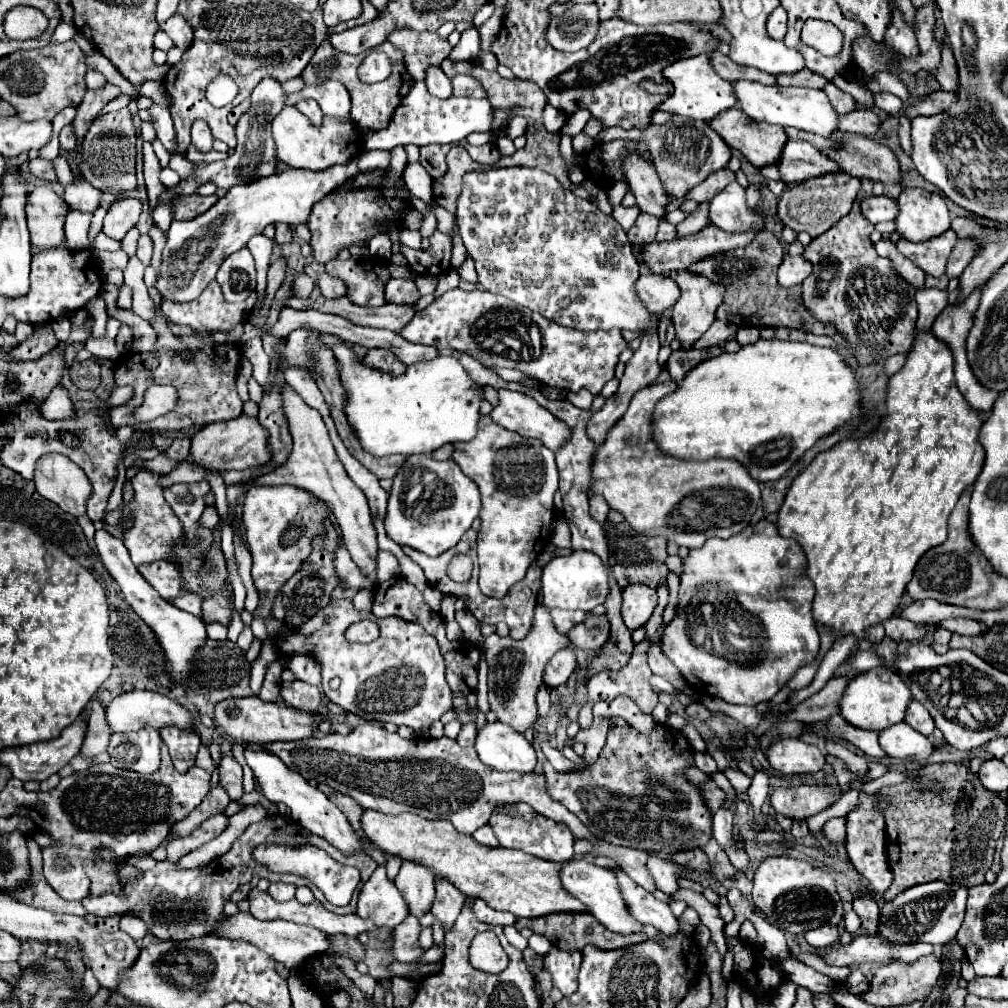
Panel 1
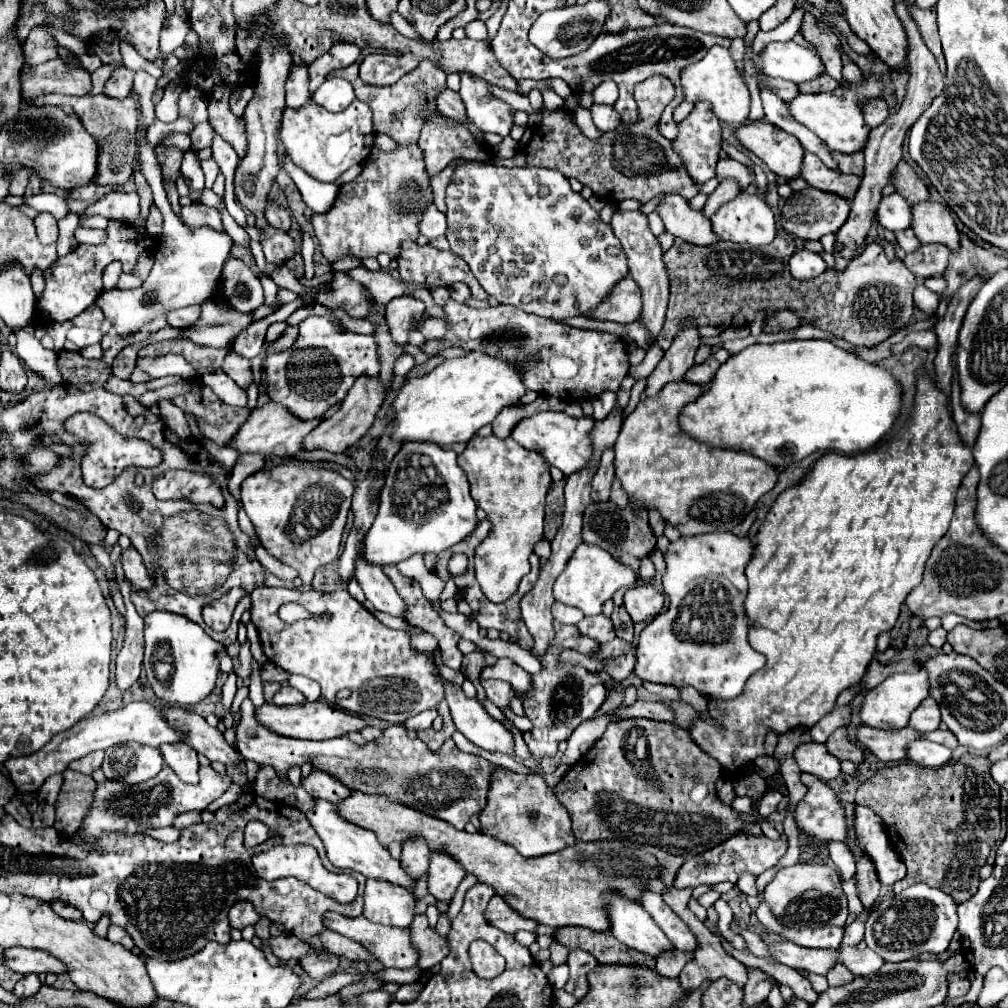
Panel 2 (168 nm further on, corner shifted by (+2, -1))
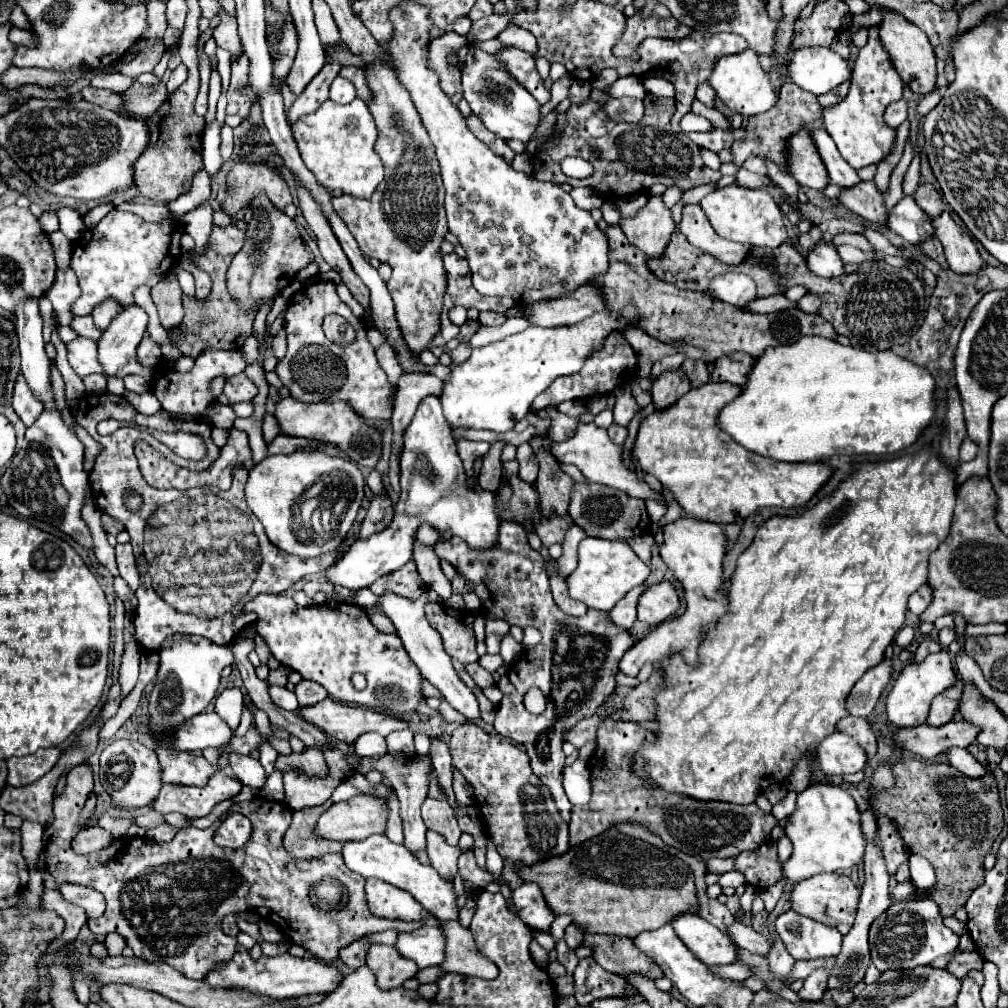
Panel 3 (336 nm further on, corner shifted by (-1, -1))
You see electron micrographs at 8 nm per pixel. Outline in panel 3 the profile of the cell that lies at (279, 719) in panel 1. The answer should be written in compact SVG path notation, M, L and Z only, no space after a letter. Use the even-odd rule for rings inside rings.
M330 698L322 700L322 704L314 704L312 708L300 708L300 716L326 734L336 736L338 740L344 740L348 744L354 744L356 738L366 732L388 736L390 732L408 728L408 722L404 722L402 718L372 712L362 706L340 704Z

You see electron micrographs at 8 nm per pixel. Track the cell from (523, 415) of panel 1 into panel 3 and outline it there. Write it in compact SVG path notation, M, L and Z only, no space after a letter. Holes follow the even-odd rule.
M578 424L578 430L576 430L576 436L566 440L566 442L554 442L552 444L552 454L558 462L564 462L564 464L574 464L580 468L580 472L590 480L590 482L598 482L598 484L606 484L610 488L616 488L620 492L626 492L628 496L632 498L642 498L642 500L656 500L656 502L664 502L668 504L668 500L652 490L648 484L644 484L638 474L626 466L622 462L622 452L624 452L624 446L622 444L614 444L610 438L608 438L608 432L598 428L596 424Z

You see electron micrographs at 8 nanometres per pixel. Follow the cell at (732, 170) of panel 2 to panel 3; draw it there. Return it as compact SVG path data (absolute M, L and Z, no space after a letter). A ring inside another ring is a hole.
M784 84L780 90L780 100L774 110L768 110L756 116L756 126L746 126L746 136L736 140L732 144L732 154L734 154L734 164L742 166L746 158L750 156L760 156L764 160L772 160L782 174L788 174L788 134L794 134L802 128L808 130L818 130L824 128L824 118L822 118L822 106L818 104L818 98L806 90L802 90L796 84Z

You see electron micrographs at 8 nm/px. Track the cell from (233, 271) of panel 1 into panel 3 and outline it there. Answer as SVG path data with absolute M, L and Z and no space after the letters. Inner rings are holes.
M250 336L250 338L244 342L244 346L242 346L240 350L242 350L244 356L246 356L246 364L252 364L252 362L256 360L256 356L258 356L258 344L256 344L256 338Z

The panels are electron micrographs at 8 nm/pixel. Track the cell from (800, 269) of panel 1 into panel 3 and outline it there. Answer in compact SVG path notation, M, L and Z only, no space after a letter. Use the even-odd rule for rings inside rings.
M814 246L806 256L808 268L822 278L838 278L844 274L844 262L834 246Z

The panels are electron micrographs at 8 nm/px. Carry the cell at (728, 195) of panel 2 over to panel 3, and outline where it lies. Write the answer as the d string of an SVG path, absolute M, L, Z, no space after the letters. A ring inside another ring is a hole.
M740 168L736 174L736 184L746 186L746 188L764 188L764 186L772 186L774 182L770 180L770 176L760 176L760 174Z

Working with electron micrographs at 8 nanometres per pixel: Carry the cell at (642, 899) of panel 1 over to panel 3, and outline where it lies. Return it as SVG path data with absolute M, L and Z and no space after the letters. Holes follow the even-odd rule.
M684 914L672 922L672 928L684 940L684 944L694 952L696 958L704 960L710 966L724 966L738 962L738 950L732 940L700 918L698 914Z

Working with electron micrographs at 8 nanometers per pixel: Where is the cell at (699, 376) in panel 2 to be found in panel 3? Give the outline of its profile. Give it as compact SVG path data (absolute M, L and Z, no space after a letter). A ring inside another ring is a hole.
M736 352L736 356L726 356L720 358L714 364L714 372L712 372L712 380L714 382L730 382L730 384L746 384L748 380L748 372L754 366L754 358L752 356L744 356L742 352Z

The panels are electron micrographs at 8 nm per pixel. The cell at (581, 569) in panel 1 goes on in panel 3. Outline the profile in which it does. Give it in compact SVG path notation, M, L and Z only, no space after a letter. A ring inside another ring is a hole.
M584 538L578 546L578 566L568 576L568 590L574 600L584 602L588 608L610 610L618 600L626 596L634 586L644 584L650 574L650 566L644 564L628 542Z

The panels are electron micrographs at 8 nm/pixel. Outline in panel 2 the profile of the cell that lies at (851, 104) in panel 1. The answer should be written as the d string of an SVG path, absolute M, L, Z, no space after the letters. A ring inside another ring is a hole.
M865 100L861 104L861 112L865 116L865 124L869 124L871 128L879 126L885 122L885 118L889 116L889 110L887 110L887 104L883 100Z

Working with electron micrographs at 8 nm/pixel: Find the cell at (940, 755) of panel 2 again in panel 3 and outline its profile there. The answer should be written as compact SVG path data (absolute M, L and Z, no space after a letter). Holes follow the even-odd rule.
M950 748L946 752L948 762L958 768L962 774L966 774L968 778L982 778L988 772L988 764L976 760L968 750L964 748Z

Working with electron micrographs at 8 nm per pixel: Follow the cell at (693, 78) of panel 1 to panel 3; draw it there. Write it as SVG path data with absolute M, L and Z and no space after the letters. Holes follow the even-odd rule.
M746 50L740 56L724 56L718 60L712 76L708 78L712 88L716 90L718 98L736 114L754 116L760 112L770 110L778 102L778 90L770 82L770 76L762 70L758 62L758 54L754 50Z

